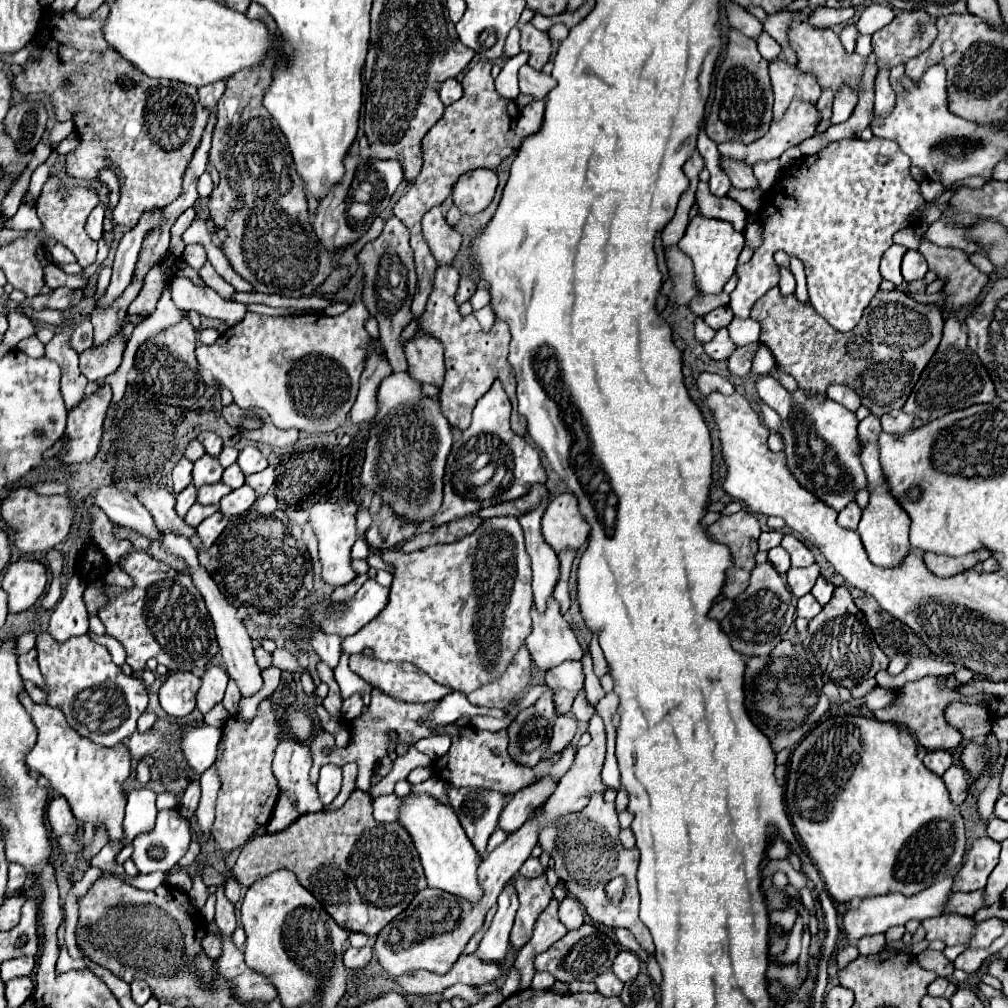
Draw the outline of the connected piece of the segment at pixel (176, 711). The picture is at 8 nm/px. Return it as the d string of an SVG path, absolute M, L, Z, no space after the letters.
M171 672L159 688L159 702L169 716L187 716L195 710L195 696L201 688L201 678L193 672Z

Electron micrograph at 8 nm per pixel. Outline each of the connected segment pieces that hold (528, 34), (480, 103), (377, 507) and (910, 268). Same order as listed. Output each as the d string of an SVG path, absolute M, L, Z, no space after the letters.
M525 24L521 28L521 50L529 52L529 66L541 70L541 66L549 60L551 54L549 36L545 32L539 32L531 24Z
M477 62L465 74L465 78L461 80L461 86L463 86L461 100L449 104L443 116L437 120L437 124L423 136L421 140L423 170L417 176L417 180L411 184L409 192L399 198L393 210L395 216L401 222L405 222L411 230L411 248L415 250L415 264L417 264L417 276L419 276L417 292L411 304L411 314L415 320L421 320L425 312L425 304L433 292L433 278L437 272L437 262L421 232L423 214L443 204L443 200L451 194L453 184L463 172L475 170L475 168L495 170L503 158L511 156L519 148L519 142L513 142L515 140L513 124L517 122L519 108L513 100L501 98L495 92L493 76L491 76L491 62Z
M373 496L369 514L371 514L373 522L371 522L369 530L365 532L365 540L371 548L389 550L395 544L409 540L417 530L417 528L413 528L413 524L405 524L405 520L397 520L397 516L393 516L393 512L389 512L389 508L385 508L385 504L381 504L379 496Z
M907 250L903 256L903 264L901 264L901 272L905 282L913 282L919 280L927 274L927 260L921 256L921 252L917 250Z

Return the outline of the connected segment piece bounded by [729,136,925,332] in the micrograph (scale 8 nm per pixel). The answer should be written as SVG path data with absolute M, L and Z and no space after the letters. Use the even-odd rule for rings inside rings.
M873 136L869 142L861 138L845 138L839 142L829 144L821 152L813 156L799 158L789 170L787 176L773 186L769 192L765 192L765 204L761 210L761 222L763 222L763 246L757 248L757 254L751 256L751 260L743 266L737 266L737 288L731 292L729 308L733 310L735 318L751 318L751 308L755 300L759 300L769 288L777 286L779 276L773 272L775 262L773 254L777 250L785 250L789 256L797 256L807 274L807 288L809 302L835 330L849 332L853 330L863 310L869 306L871 298L879 290L881 284L881 272L879 262L885 254L885 250L893 244L891 236L907 226L907 218L911 212L923 206L923 196L919 194L919 184L909 174L909 156L905 156L899 146L893 140L877 138ZM877 156L887 156L889 162L879 164Z

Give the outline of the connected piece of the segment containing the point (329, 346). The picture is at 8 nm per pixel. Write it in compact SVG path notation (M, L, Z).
M363 282L349 310L333 318L325 314L263 316L247 312L245 318L239 324L227 328L215 344L197 346L199 368L209 370L215 382L233 394L233 402L239 408L263 408L277 428L295 428L301 432L333 432L345 424L345 418L353 406L365 362L365 342L371 338L365 332L369 310L361 300L361 288Z

